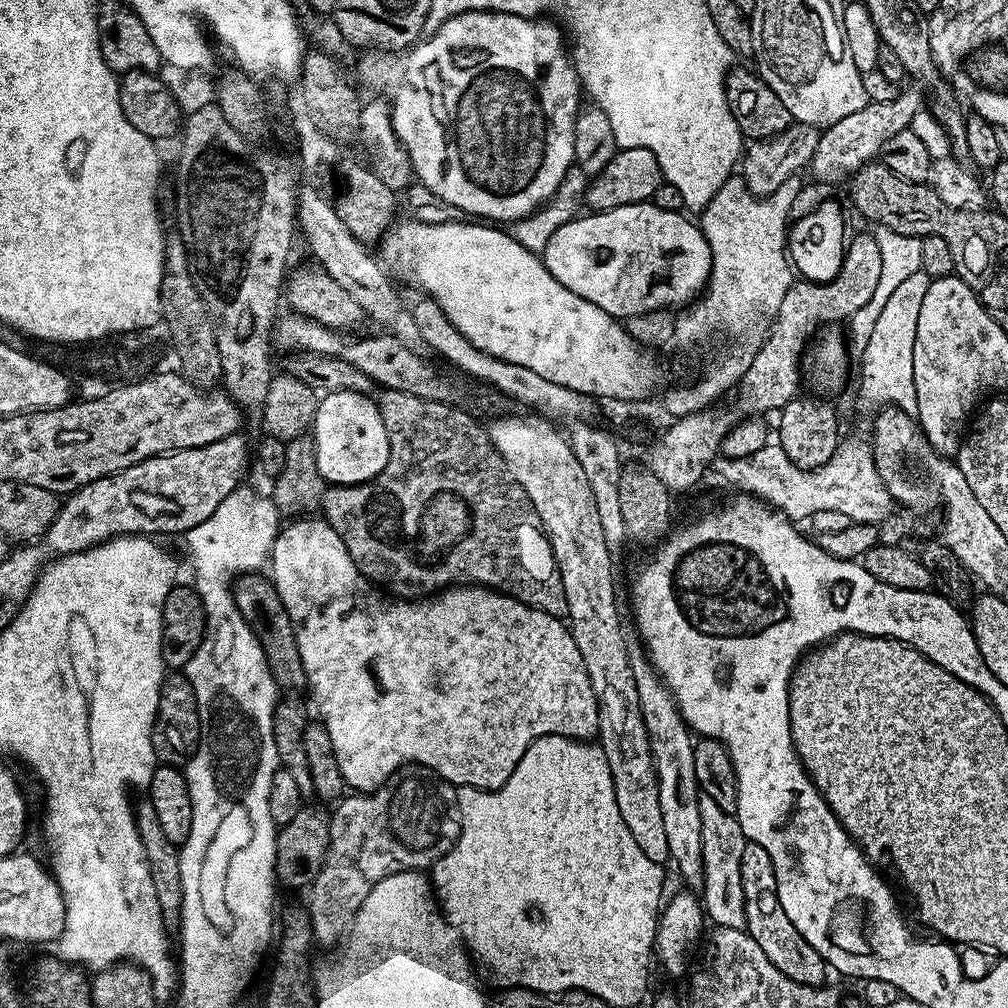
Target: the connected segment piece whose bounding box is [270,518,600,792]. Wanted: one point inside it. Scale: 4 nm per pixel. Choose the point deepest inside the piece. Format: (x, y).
(462, 682)

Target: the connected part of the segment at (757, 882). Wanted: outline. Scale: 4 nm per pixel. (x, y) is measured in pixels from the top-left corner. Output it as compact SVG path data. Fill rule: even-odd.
M751 842L746 846L746 850L742 850L742 886L746 898L746 930L752 935L754 942L762 946L762 954L766 954L766 958L770 958L770 962L774 962L774 966L778 966L778 970L786 974L786 978L811 988L821 987L825 983L824 960L818 950L814 950L814 946L810 946L810 942L806 942L806 938L802 938L798 930L794 930L794 922L786 918L786 910L782 910L782 902L778 902L776 893L774 862L770 862L770 854L766 854L762 846Z

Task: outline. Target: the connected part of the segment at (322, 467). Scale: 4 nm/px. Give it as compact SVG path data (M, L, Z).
M342 390L327 393L316 405L316 419L312 421L310 435L316 446L318 470L329 485L367 484L376 479L376 475L384 469L388 461L388 439L382 414L377 401L363 392Z

